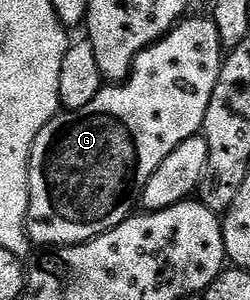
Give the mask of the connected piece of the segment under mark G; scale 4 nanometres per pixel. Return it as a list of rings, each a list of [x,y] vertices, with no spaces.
[[[186,17],[176,27],[171,28],[168,35],[164,35],[158,43],[152,43],[143,53],[139,53],[139,57],[135,57],[133,68],[129,71],[126,79],[122,79],[119,83],[102,86],[95,101],[83,105],[83,109],[54,114],[53,118],[46,122],[45,128],[35,137],[29,158],[29,212],[25,218],[25,233],[29,236],[30,244],[37,246],[38,243],[38,248],[41,249],[73,247],[77,243],[86,243],[115,229],[124,219],[128,219],[130,215],[134,214],[139,203],[139,192],[147,185],[147,181],[151,181],[151,173],[155,173],[155,169],[159,169],[159,165],[163,165],[163,161],[167,161],[169,154],[180,143],[187,141],[204,128],[207,105],[211,105],[211,93],[215,93],[215,85],[219,81],[222,62],[223,48],[219,41],[219,31],[215,29],[212,18],[192,19],[192,17]]]

